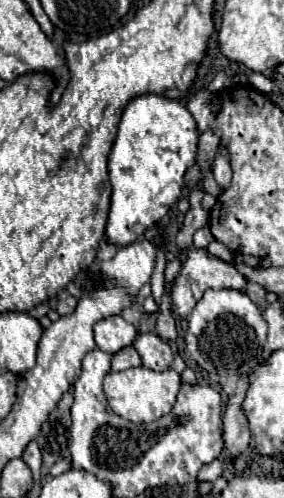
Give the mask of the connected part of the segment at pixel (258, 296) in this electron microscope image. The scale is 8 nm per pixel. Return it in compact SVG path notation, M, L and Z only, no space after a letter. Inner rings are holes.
M246 283L246 293L248 293L248 297L250 297L262 311L268 307L268 303L264 301L268 291L266 291L262 285L258 285L258 283Z

